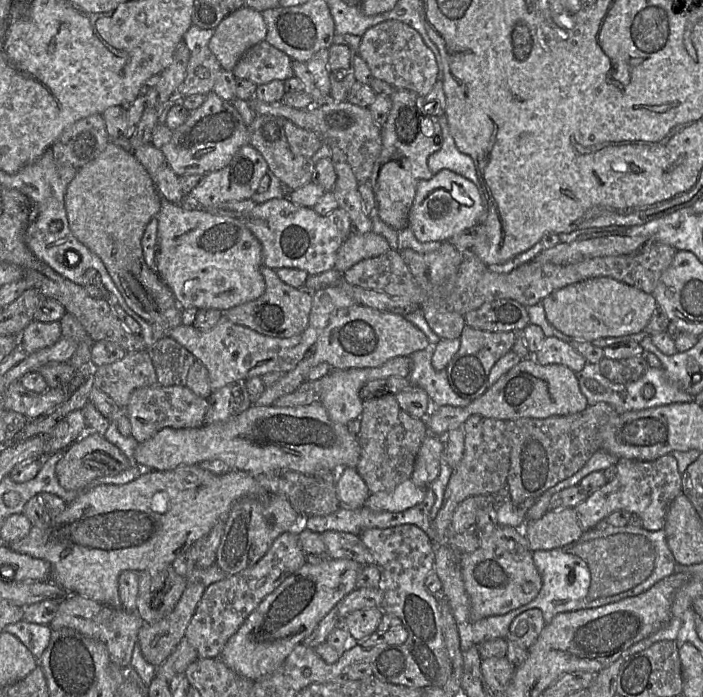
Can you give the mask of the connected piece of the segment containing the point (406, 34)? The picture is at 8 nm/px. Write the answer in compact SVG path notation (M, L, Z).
M386 20L368 28L361 36L357 53L365 60L375 79L387 82L395 90L408 90L424 97L438 80L438 66L434 54L421 35L401 21Z

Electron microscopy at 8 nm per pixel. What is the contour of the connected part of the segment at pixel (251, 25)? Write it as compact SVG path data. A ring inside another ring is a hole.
M244 5L219 23L207 46L222 69L231 71L248 49L265 40L266 33L262 14Z

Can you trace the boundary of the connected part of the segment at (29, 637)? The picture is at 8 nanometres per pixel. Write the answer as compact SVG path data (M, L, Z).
M21 620L6 626L4 632L17 637L32 655L39 660L50 642L52 630L49 625Z

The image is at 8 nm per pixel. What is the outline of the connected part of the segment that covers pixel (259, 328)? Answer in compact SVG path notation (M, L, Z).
M262 265L260 272L265 281L264 293L255 300L228 309L224 312L224 318L266 336L290 338L301 334L309 323L312 293L304 288L294 288L284 283L274 269Z

